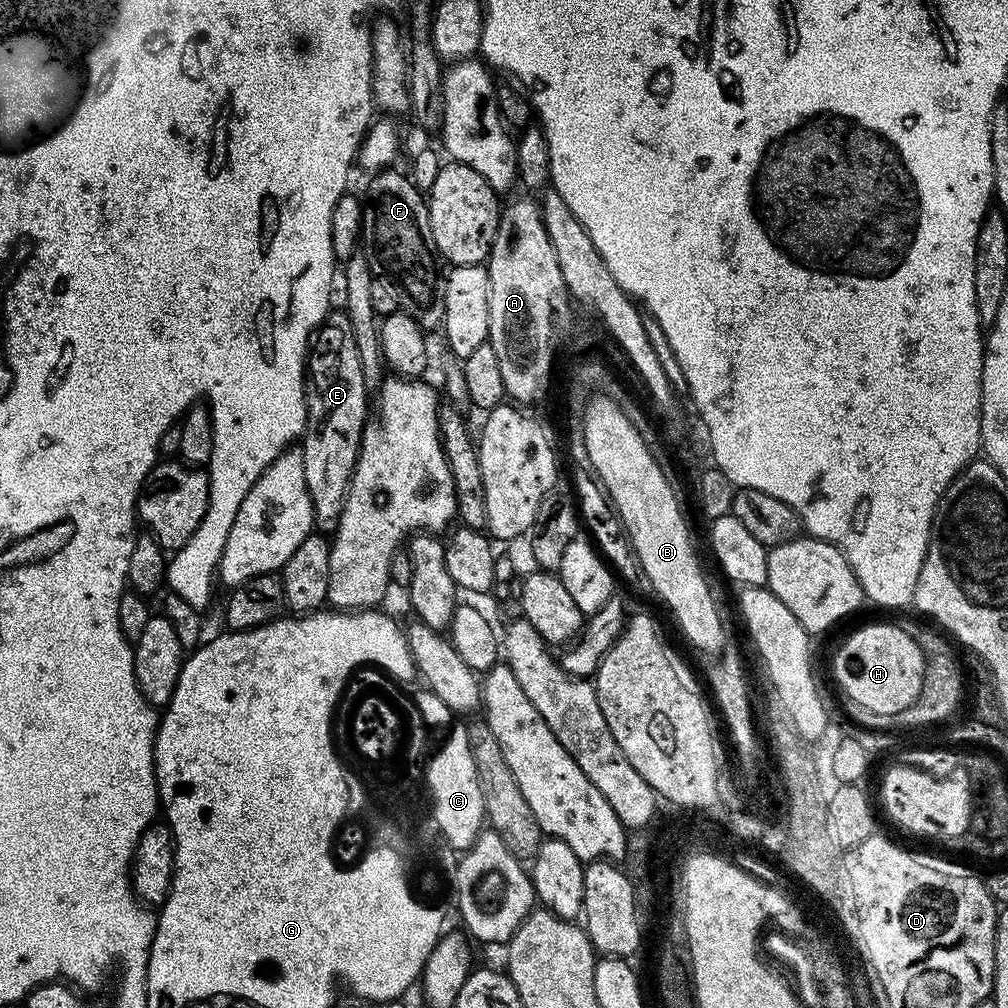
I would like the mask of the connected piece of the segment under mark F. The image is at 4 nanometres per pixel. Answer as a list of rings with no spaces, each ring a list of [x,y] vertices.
[[[385,170],[382,172],[375,173],[371,177],[372,180],[368,184],[368,200],[366,196],[366,207],[364,210],[364,230],[362,233],[362,250],[366,254],[366,258],[370,262],[370,266],[372,267],[372,275],[373,276],[385,276],[386,278],[390,278],[393,282],[400,286],[400,289],[404,291],[405,297],[409,301],[412,300],[416,304],[428,304],[432,300],[432,295],[437,295],[438,292],[438,280],[436,284],[436,260],[438,261],[438,256],[436,253],[436,243],[434,242],[434,234],[430,230],[430,214],[428,213],[428,201],[426,199],[425,193],[419,192],[419,190],[412,184],[411,179],[407,175],[404,176],[400,172],[396,172],[397,170]]]

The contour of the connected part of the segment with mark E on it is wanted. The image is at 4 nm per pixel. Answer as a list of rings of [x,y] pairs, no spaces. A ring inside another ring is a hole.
[[[329,311],[312,334],[306,357],[306,395],[308,417],[304,423],[304,435],[298,447],[302,454],[302,470],[306,470],[306,488],[314,510],[314,524],[321,533],[335,533],[342,518],[348,487],[360,457],[360,445],[364,443],[364,425],[370,419],[370,389],[362,378],[362,358],[358,358],[358,342],[354,342],[354,326],[350,324],[347,311]]]

